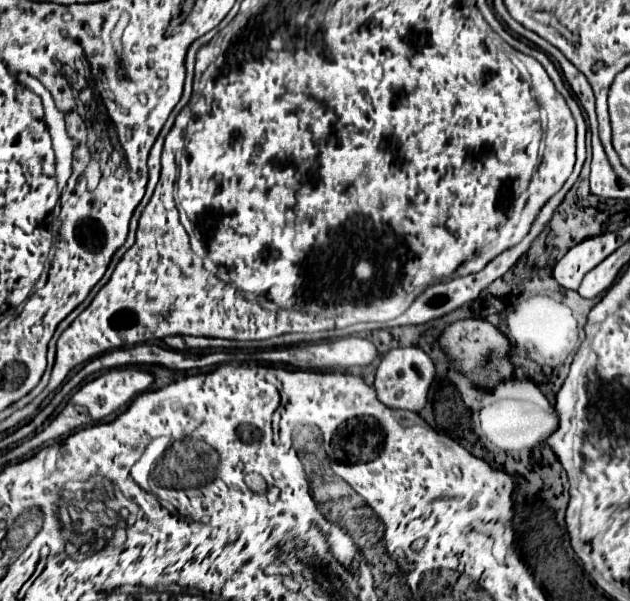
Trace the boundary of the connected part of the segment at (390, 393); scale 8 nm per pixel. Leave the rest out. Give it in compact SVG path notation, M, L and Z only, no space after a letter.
M398 347L382 355L382 361L376 369L374 389L380 403L384 403L386 407L420 413L428 403L428 393L434 381L436 381L436 367L420 347Z

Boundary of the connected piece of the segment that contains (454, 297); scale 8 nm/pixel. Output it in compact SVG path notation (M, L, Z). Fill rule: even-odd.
M540 211L540 215L538 215L536 223L532 225L530 233L528 233L516 247L512 247L512 251L504 251L504 255L498 255L488 267L484 267L484 271L478 271L476 275L468 275L468 277L456 277L456 279L452 279L452 281L448 281L448 283L438 283L438 285L428 287L420 297L416 297L416 301L410 305L410 309L408 309L406 313L402 313L400 317L396 317L396 319L392 319L392 321L388 321L388 323L382 323L380 327L398 327L398 325L420 325L420 323L428 323L428 321L432 321L432 319L438 319L438 317L442 317L442 315L446 315L446 313L450 313L450 311L462 307L462 305L468 303L468 301L478 299L478 295L480 295L494 279L502 277L502 275L530 249L532 241L542 233L542 229L546 227L546 223L550 221L552 213L554 213L554 211Z

